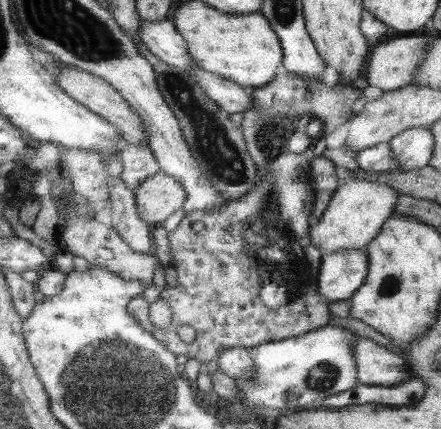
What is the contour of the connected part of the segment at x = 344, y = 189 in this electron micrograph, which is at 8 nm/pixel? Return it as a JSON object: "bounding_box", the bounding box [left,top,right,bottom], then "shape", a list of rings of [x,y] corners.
{"bounding_box":[308,176,401,254],"shape":[[[366,176],[342,183],[321,223],[311,229],[308,237],[326,254],[368,248],[385,229],[386,223],[396,215],[401,191],[390,184],[378,184]]]}

